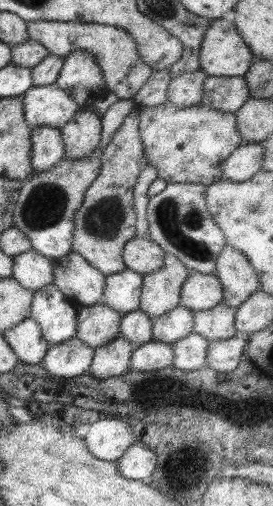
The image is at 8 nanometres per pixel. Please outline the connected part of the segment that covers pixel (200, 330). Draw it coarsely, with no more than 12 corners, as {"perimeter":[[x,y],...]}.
{"perimeter":[[221,303],[193,314],[192,331],[208,341],[236,336],[235,308]]}

